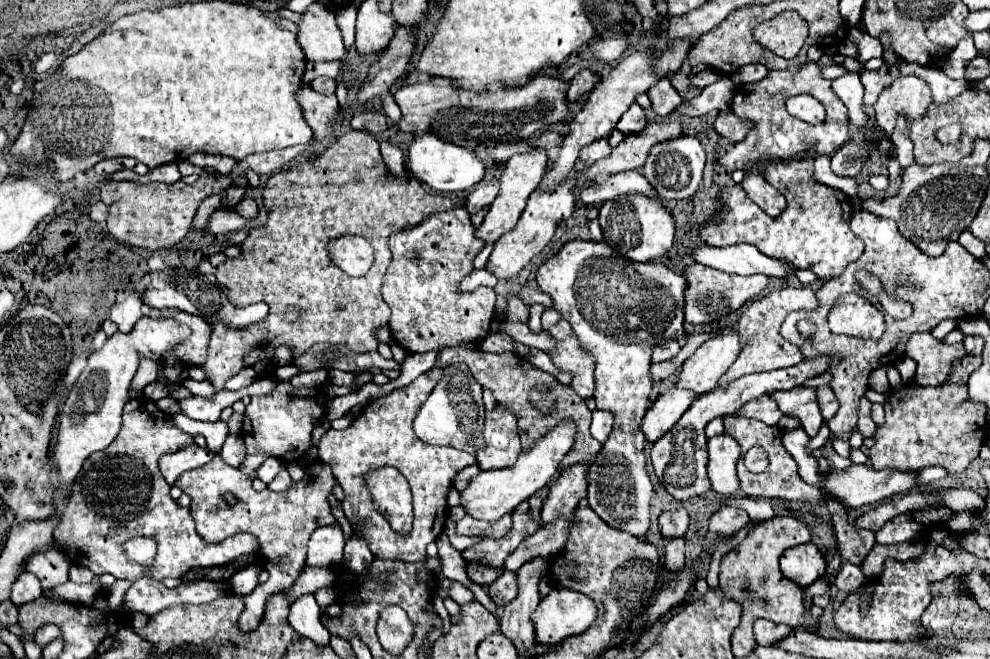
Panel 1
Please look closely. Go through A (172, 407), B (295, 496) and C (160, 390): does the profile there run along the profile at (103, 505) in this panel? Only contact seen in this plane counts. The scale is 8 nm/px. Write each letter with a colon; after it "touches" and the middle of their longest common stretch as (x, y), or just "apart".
A: touches (161, 410)
B: touches (225, 538)
C: touches (149, 399)

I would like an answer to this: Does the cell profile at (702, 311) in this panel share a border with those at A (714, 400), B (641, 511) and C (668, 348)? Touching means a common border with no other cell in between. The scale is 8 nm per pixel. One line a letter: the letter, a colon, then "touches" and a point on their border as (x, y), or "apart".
A: apart
B: touches (685, 296)
C: apart

